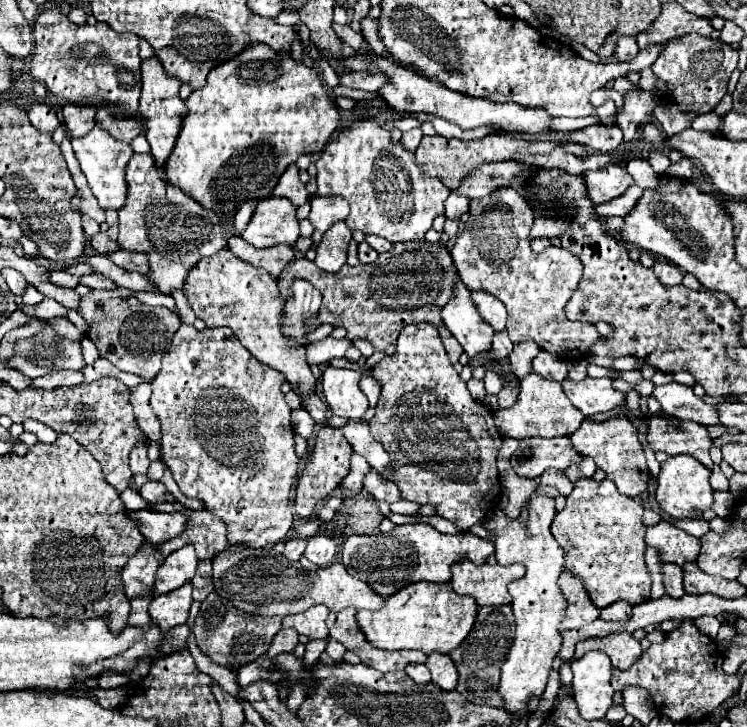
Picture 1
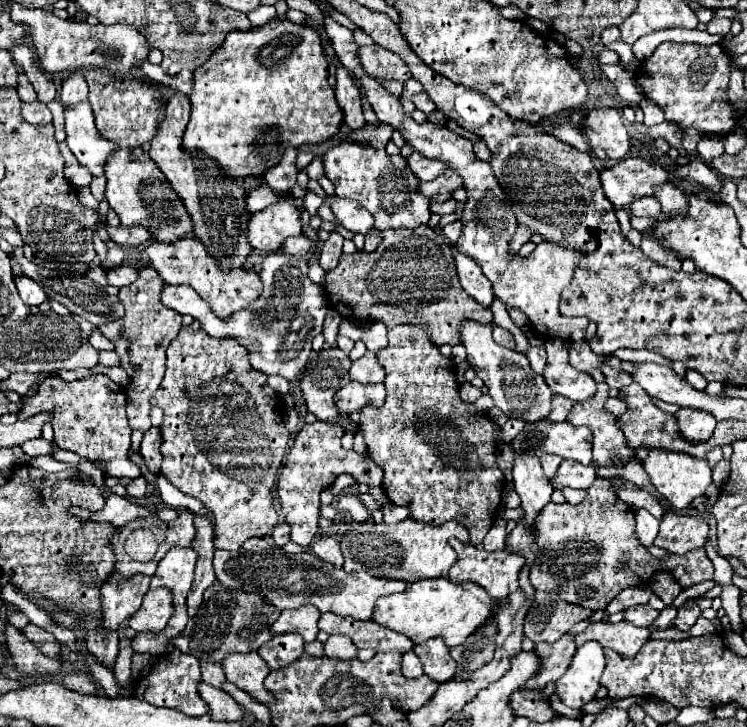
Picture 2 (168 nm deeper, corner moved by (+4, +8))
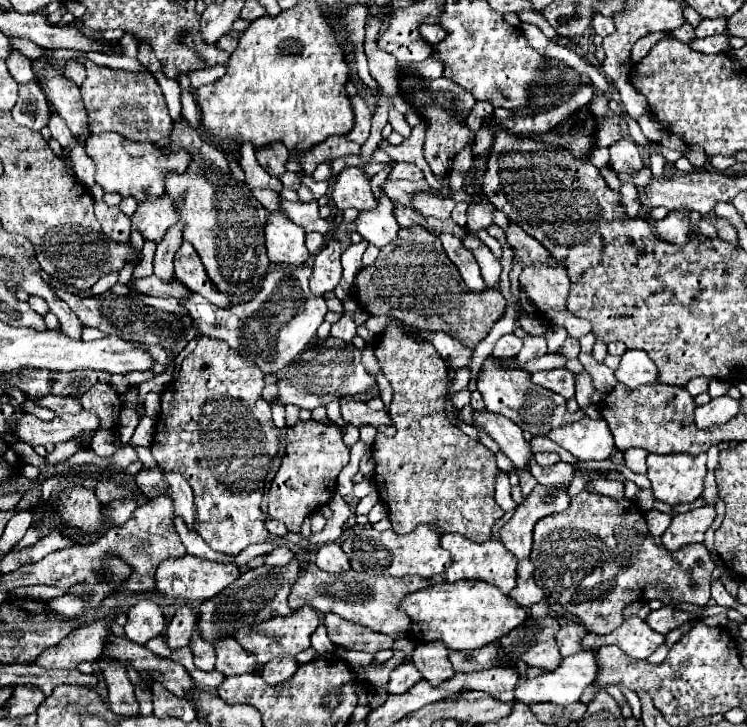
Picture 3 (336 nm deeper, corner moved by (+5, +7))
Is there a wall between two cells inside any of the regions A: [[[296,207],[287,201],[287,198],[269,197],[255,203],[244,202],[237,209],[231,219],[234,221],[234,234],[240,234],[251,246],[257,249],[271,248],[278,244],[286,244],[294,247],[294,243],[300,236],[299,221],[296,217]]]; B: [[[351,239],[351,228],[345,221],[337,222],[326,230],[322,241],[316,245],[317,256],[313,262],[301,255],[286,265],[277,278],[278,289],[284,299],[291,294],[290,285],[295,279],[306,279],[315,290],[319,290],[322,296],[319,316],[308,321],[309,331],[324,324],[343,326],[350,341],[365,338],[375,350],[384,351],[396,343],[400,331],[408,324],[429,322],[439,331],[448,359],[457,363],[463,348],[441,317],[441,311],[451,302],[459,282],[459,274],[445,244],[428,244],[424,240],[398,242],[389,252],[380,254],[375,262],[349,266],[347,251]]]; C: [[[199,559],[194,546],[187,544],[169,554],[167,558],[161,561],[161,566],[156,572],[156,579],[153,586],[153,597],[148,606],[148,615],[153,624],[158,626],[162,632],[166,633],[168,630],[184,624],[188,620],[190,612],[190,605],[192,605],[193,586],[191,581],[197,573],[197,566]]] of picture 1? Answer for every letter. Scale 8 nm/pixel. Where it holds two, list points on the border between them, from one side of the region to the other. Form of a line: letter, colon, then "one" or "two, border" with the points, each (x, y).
A: two, border (255, 203), (253, 214), (240, 234)
B: two, border (313, 262), (321, 269), (330, 272), (335, 272), (344, 263), (347, 263)
C: two, border (190, 582), (188, 581), (171, 591), (165, 593), (156, 592), (154, 594)

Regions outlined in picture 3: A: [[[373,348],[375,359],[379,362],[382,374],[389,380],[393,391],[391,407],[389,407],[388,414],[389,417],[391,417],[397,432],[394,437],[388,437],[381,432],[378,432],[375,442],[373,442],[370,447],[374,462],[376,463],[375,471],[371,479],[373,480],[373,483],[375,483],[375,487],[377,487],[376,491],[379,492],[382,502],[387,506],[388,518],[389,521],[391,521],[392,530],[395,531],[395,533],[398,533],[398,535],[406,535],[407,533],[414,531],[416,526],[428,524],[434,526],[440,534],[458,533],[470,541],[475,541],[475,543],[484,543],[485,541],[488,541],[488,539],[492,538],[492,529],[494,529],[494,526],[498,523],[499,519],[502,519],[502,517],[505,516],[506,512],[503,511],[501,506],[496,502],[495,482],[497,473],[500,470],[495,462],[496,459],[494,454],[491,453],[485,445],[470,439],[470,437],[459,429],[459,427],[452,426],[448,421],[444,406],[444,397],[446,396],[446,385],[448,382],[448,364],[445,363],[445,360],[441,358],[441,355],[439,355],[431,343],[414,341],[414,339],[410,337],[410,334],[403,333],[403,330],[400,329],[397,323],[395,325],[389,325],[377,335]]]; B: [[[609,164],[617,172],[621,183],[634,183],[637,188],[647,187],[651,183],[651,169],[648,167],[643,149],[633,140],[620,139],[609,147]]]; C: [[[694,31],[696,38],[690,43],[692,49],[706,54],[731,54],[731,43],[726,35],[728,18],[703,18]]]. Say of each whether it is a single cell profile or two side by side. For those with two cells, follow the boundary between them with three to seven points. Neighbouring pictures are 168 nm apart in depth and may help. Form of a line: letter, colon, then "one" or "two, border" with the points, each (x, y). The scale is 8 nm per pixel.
A: one
B: two, border (647, 165), (633, 173), (622, 171), (617, 173)
C: two, border (725, 34), (717, 33), (707, 37), (696, 38)

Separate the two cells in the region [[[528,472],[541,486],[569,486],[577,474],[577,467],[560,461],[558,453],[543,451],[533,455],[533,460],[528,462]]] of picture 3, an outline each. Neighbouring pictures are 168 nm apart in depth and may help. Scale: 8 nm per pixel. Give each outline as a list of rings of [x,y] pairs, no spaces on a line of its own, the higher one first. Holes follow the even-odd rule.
[[[543,451],[542,453],[537,453],[533,455],[533,461],[536,461],[537,464],[541,467],[552,467],[555,463],[558,463],[560,460],[559,454],[551,451]]]
[[[531,460],[528,462],[528,472],[541,486],[569,486],[577,474],[577,467],[560,460],[552,467],[541,467],[536,461]]]

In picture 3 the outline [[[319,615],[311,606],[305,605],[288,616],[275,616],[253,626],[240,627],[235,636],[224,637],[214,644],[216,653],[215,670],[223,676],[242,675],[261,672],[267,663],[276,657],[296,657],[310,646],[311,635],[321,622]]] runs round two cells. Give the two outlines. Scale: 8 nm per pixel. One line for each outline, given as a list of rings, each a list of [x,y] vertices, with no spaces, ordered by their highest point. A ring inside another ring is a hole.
[[[305,605],[288,616],[275,616],[272,619],[262,621],[253,626],[240,627],[234,639],[239,642],[243,650],[256,658],[257,672],[263,671],[267,663],[276,657],[296,657],[300,651],[303,652],[310,646],[311,635],[321,622],[319,615],[311,606]]]
[[[234,636],[224,637],[214,644],[216,653],[215,670],[223,676],[257,672],[256,658],[240,647]]]

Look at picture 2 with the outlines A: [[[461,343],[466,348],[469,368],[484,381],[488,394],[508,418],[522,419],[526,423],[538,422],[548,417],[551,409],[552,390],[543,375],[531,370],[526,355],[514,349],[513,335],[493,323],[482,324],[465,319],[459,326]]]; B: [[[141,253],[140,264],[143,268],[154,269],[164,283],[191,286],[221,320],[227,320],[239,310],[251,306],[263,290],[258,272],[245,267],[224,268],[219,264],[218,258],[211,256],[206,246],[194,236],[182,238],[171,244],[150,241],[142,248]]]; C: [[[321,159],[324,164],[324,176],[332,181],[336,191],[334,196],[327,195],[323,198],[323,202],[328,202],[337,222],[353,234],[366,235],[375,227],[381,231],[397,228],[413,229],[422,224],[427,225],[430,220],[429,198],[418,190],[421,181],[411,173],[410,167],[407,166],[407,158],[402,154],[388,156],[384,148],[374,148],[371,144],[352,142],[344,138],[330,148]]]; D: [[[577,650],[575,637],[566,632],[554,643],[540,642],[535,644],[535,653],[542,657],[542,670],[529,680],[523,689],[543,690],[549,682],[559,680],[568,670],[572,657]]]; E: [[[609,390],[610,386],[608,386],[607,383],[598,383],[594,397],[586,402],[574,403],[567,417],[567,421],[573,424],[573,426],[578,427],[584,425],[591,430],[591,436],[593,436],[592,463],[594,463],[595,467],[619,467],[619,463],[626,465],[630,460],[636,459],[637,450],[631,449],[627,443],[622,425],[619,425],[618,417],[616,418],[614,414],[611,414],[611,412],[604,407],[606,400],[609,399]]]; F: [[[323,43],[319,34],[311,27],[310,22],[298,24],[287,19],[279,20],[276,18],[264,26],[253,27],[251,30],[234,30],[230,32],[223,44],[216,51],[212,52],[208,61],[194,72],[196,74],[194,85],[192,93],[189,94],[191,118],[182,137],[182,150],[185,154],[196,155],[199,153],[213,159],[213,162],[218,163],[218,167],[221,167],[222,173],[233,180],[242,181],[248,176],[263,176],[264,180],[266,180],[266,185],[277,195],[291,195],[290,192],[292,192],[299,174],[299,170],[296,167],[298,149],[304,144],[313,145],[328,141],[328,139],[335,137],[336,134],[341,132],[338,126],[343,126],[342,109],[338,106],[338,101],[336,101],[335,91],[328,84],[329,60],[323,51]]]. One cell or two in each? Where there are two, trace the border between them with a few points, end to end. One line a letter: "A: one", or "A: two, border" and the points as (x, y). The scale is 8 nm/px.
A: two, border (493, 325), (491, 328), (492, 338), (499, 345), (513, 348)
B: one
C: two, border (336, 194), (357, 201), (372, 215), (375, 226)
D: one
E: one
F: two, border (297, 150), (295, 148), (288, 148), (283, 153), (281, 159), (261, 175)

